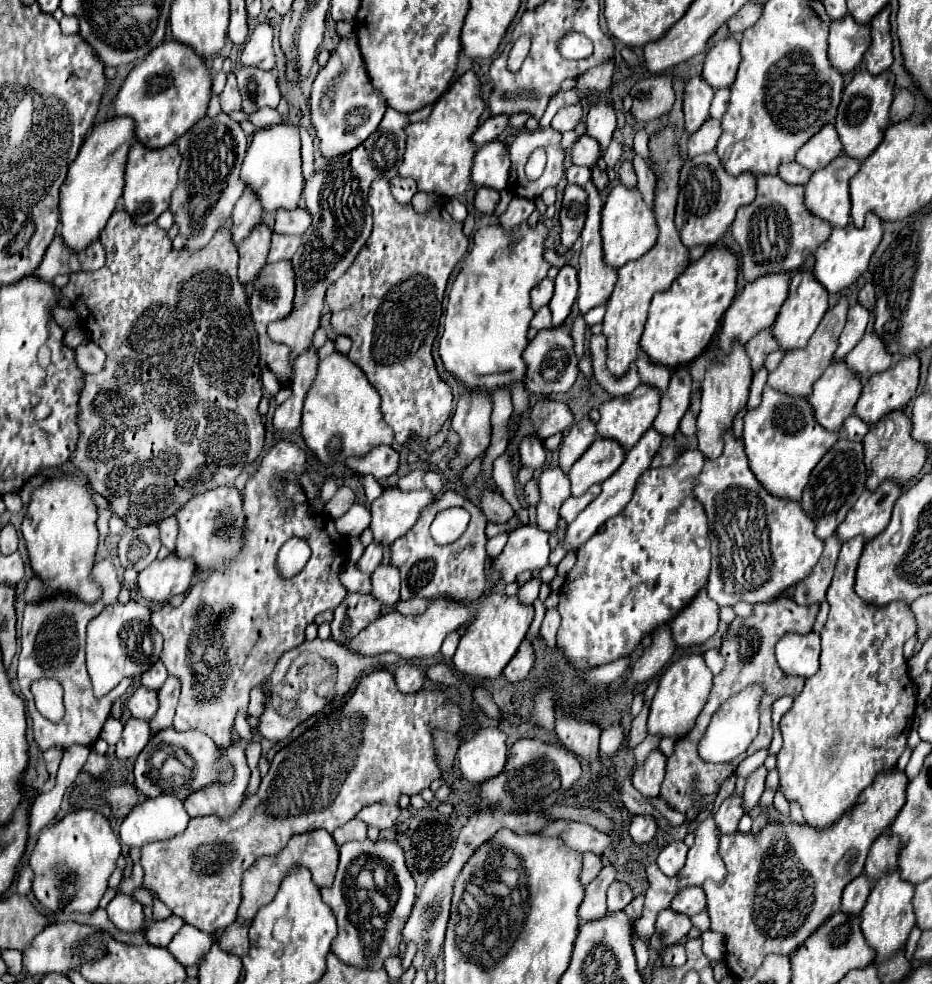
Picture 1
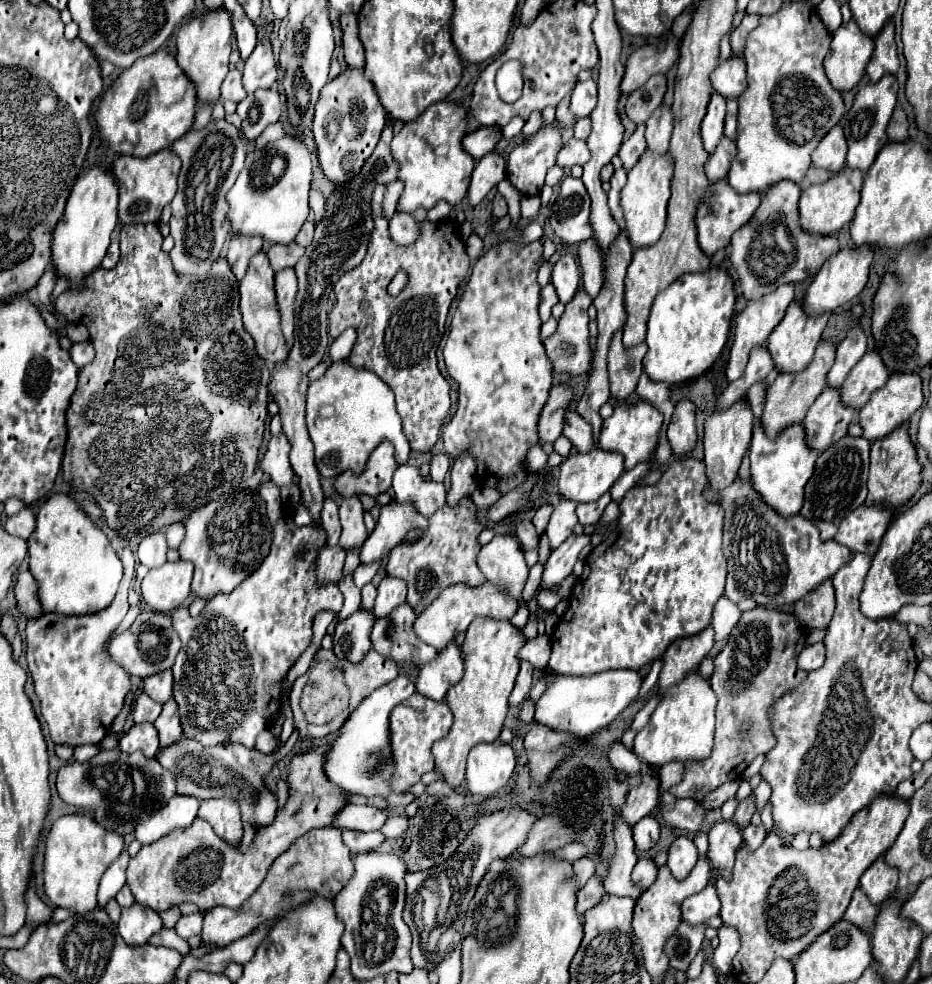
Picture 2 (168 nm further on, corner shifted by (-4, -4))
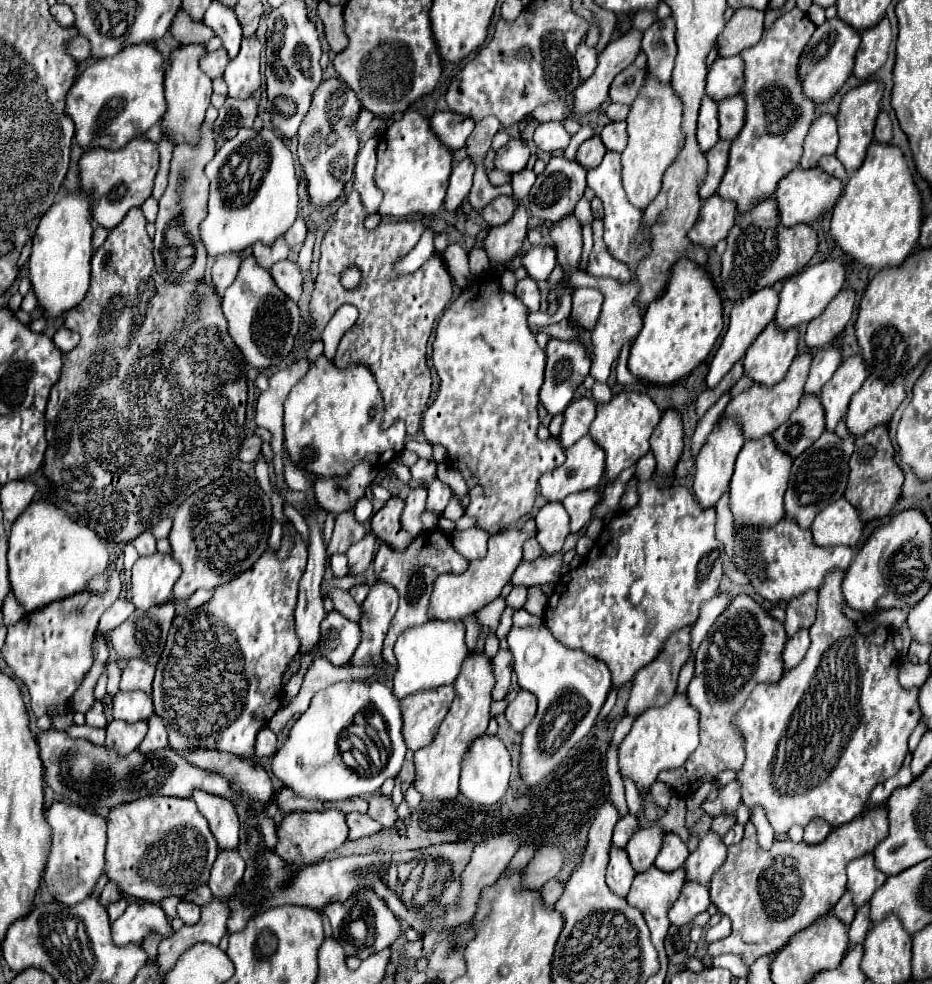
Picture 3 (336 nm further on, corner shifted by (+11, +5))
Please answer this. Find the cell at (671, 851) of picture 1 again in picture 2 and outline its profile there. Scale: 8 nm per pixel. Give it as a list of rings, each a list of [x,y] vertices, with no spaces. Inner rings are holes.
[[[678,837],[668,851],[668,867],[676,879],[686,879],[698,861],[696,845],[690,837]]]

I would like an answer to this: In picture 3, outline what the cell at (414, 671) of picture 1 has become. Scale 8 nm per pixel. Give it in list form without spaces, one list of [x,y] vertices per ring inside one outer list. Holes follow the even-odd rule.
[[[353,680],[333,684],[311,700],[307,712],[293,724],[285,746],[273,758],[273,774],[281,782],[305,798],[321,800],[345,800],[351,796],[371,796],[375,794],[387,778],[395,778],[403,766],[405,742],[401,738],[401,710],[399,700],[393,696],[391,688],[379,680]],[[359,712],[379,712],[387,724],[387,734],[391,738],[391,752],[381,770],[365,772],[365,776],[347,768],[339,752],[341,732],[353,724]]]

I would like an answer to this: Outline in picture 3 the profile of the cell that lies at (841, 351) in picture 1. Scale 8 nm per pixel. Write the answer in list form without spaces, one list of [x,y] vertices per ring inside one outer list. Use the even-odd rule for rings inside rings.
[[[829,344],[825,348],[825,352],[817,352],[813,356],[813,364],[811,364],[811,370],[809,370],[809,378],[807,378],[807,384],[805,384],[805,392],[807,394],[819,394],[821,386],[827,380],[831,380],[833,372],[841,366],[841,362],[843,362],[841,350],[835,344]]]

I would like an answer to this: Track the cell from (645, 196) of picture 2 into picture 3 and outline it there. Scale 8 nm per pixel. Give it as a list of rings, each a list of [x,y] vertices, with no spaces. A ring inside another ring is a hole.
[[[647,78],[639,98],[631,104],[629,116],[627,116],[627,148],[621,154],[621,184],[625,188],[627,200],[635,206],[645,210],[649,202],[659,194],[661,190],[661,178],[663,172],[671,166],[671,162],[677,158],[677,152],[681,148],[681,100],[673,94],[671,84],[663,86],[657,84],[657,80]]]

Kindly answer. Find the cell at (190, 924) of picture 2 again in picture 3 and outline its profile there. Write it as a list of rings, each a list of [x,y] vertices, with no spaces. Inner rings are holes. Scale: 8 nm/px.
[[[181,900],[177,906],[177,916],[183,920],[183,924],[195,924],[199,920],[199,906]]]

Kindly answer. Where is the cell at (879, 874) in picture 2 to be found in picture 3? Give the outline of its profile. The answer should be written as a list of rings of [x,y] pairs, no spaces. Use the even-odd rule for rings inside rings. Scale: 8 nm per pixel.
[[[871,854],[855,858],[847,864],[847,890],[851,890],[855,906],[867,904],[885,880],[887,876],[875,868]]]

